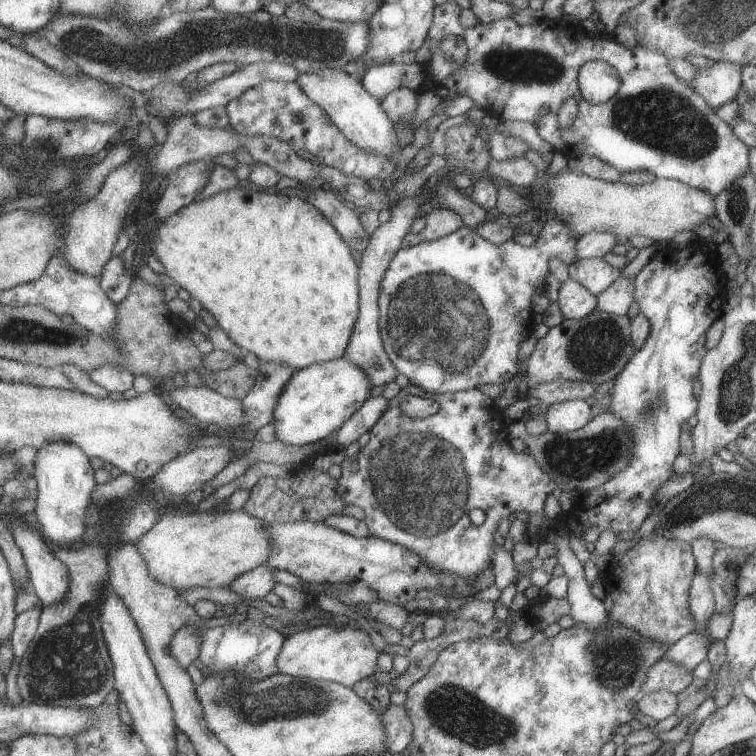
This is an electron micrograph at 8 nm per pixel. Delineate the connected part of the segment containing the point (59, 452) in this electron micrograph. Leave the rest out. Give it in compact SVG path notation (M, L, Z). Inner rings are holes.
M52 442L38 449L38 460L33 466L39 480L40 496L35 518L40 522L46 538L55 546L80 544L86 541L89 529L86 518L97 492L96 468L92 466L89 454L74 442Z

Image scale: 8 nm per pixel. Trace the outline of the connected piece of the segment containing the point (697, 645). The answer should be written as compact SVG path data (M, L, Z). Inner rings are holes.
M694 631L673 643L672 648L664 654L664 659L676 662L692 672L706 658L710 644L712 641L708 640L704 634Z

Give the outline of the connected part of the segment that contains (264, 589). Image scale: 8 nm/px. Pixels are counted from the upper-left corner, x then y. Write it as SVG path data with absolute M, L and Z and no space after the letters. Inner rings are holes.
M270 564L264 565L238 578L231 589L247 599L264 599L271 592L275 592L279 582L274 577L276 569Z

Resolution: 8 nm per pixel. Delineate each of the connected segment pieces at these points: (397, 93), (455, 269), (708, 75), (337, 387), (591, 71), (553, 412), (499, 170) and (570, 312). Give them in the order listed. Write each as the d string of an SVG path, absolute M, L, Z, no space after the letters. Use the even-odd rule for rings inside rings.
M404 87L390 92L381 102L386 114L389 114L389 117L393 119L397 129L398 142L402 148L414 142L413 121L416 117L420 96L419 90Z
M548 212L545 227L539 231L537 240L530 246L521 246L514 239L507 240L504 244L496 246L482 238L475 229L469 229L464 225L460 230L443 236L433 241L422 241L414 246L402 247L390 261L388 270L381 280L378 304L380 309L380 332L383 340L384 350L394 363L397 371L409 378L409 382L419 386L428 394L441 395L444 393L455 393L468 389L476 389L484 384L506 384L511 378L517 376L519 367L518 359L520 343L526 340L527 336L532 333L534 326L532 310L532 296L542 286L552 281L549 273L548 260L550 258L560 258L567 265L572 264L576 260L576 242L578 242L578 234L574 234L574 230L564 224L556 214Z
M715 62L713 65L696 68L696 76L689 85L698 92L713 109L717 109L734 100L742 86L742 69L740 64L730 62Z
M346 356L297 371L278 404L274 424L279 440L306 446L327 439L369 400L372 388L369 375Z
M588 61L579 70L578 84L586 102L602 104L617 95L619 72L607 62Z
M566 400L549 406L544 414L550 431L556 434L577 431L592 418L591 401Z
M525 156L515 159L494 160L488 162L488 174L499 183L515 188L528 188L538 178L539 170Z
M572 277L560 285L554 285L552 295L557 299L565 319L580 320L594 312L596 304L598 304L598 297Z

